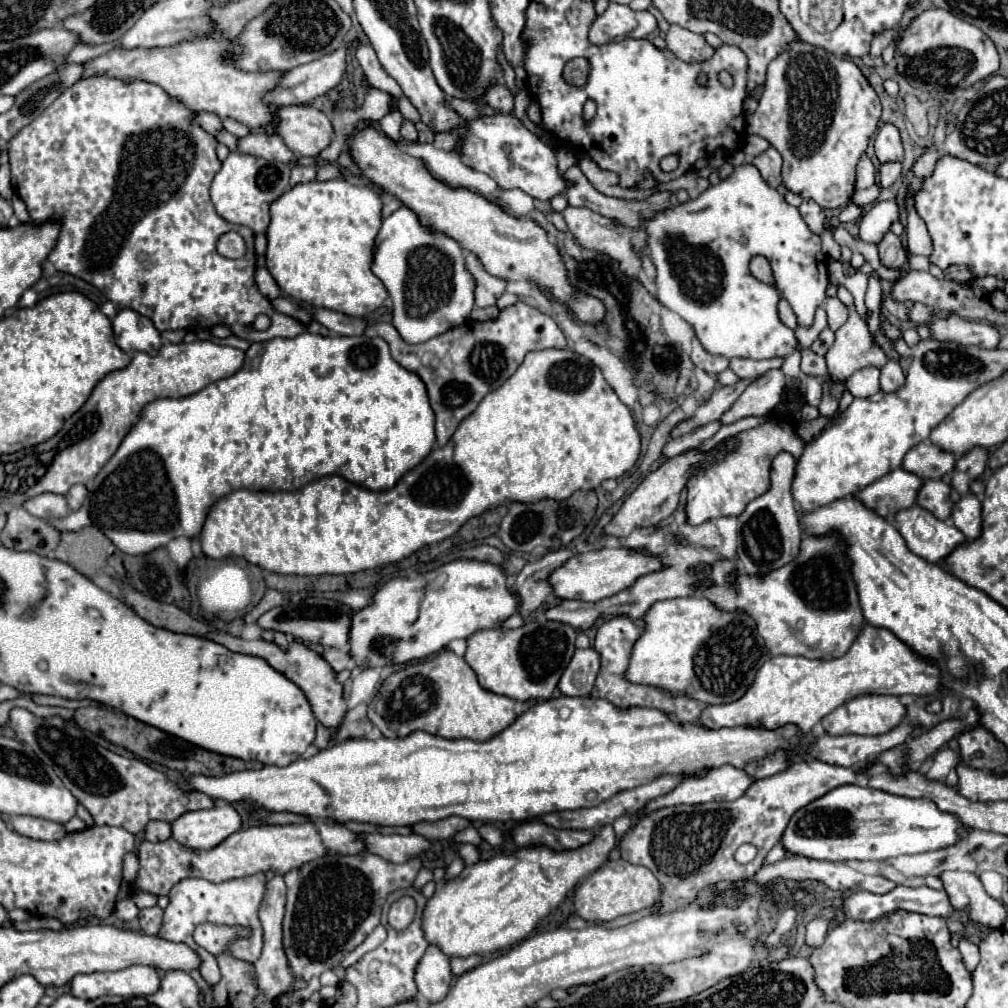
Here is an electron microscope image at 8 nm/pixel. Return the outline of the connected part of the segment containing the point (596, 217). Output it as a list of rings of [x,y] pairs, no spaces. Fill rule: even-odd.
[[[568,206],[564,212],[562,212],[566,224],[568,224],[568,230],[576,236],[576,240],[580,242],[580,246],[584,248],[590,248],[590,250],[596,250],[596,252],[602,252],[602,254],[608,254],[610,258],[614,258],[618,264],[620,264],[620,270],[626,274],[626,276],[632,276],[632,278],[638,278],[638,270],[640,270],[640,258],[638,258],[638,252],[644,250],[646,246],[646,232],[644,228],[640,230],[632,230],[632,228],[626,228],[626,226],[616,226],[610,218],[598,214],[598,212],[592,212],[590,208],[576,208],[576,206]]]

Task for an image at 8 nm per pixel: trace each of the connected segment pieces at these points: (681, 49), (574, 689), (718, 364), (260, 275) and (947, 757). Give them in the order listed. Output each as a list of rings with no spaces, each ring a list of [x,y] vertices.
[[[670,26],[666,34],[666,46],[684,62],[702,62],[714,54],[714,48],[704,40],[702,34],[690,32],[682,26]]]
[[[592,646],[576,650],[558,682],[558,688],[566,696],[588,696],[594,688],[598,670],[600,670],[600,656]]]
[[[694,340],[692,362],[694,362],[698,368],[702,368],[702,370],[706,370],[706,372],[712,372],[712,374],[718,374],[718,372],[722,372],[722,370],[728,368],[728,360],[726,360],[724,356],[714,356],[714,354],[706,352],[698,340]]]
[[[256,268],[256,272],[254,272],[254,276],[256,276],[256,284],[258,284],[258,288],[260,288],[260,292],[266,296],[266,298],[270,298],[270,300],[274,300],[276,296],[280,296],[280,288],[276,286],[276,282],[274,282],[274,278],[270,276],[270,272],[266,270],[266,268]]]
[[[942,748],[932,758],[932,764],[926,770],[926,776],[930,776],[930,780],[942,780],[942,784],[956,786],[958,784],[958,776],[956,776],[958,762],[960,762],[960,758],[956,752],[952,752],[950,748]]]

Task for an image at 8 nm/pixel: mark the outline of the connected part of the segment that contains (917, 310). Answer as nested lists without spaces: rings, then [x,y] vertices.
[[[912,304],[910,312],[908,312],[908,318],[910,318],[910,322],[914,322],[914,324],[924,324],[924,322],[928,322],[934,314],[936,314],[936,312],[930,310],[930,308],[926,308],[924,304]]]

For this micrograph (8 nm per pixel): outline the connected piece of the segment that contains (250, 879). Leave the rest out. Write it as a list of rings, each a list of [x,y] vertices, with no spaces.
[[[254,874],[254,876],[246,876],[246,878],[236,878],[236,880],[228,880],[222,884],[214,884],[202,878],[186,878],[182,882],[178,882],[168,898],[170,904],[164,910],[164,920],[162,920],[162,928],[160,928],[160,936],[172,942],[184,942],[188,944],[192,950],[198,952],[198,956],[202,958],[202,966],[200,966],[200,974],[202,978],[214,986],[218,984],[218,980],[222,980],[220,968],[218,968],[218,958],[210,952],[206,952],[202,946],[198,946],[194,942],[194,928],[198,924],[210,922],[210,924],[218,924],[218,926],[242,926],[248,928],[252,934],[246,938],[238,938],[232,946],[234,950],[234,958],[248,962],[248,964],[256,964],[258,956],[262,954],[262,924],[258,920],[258,906],[264,894],[264,886],[266,886],[266,876]]]

